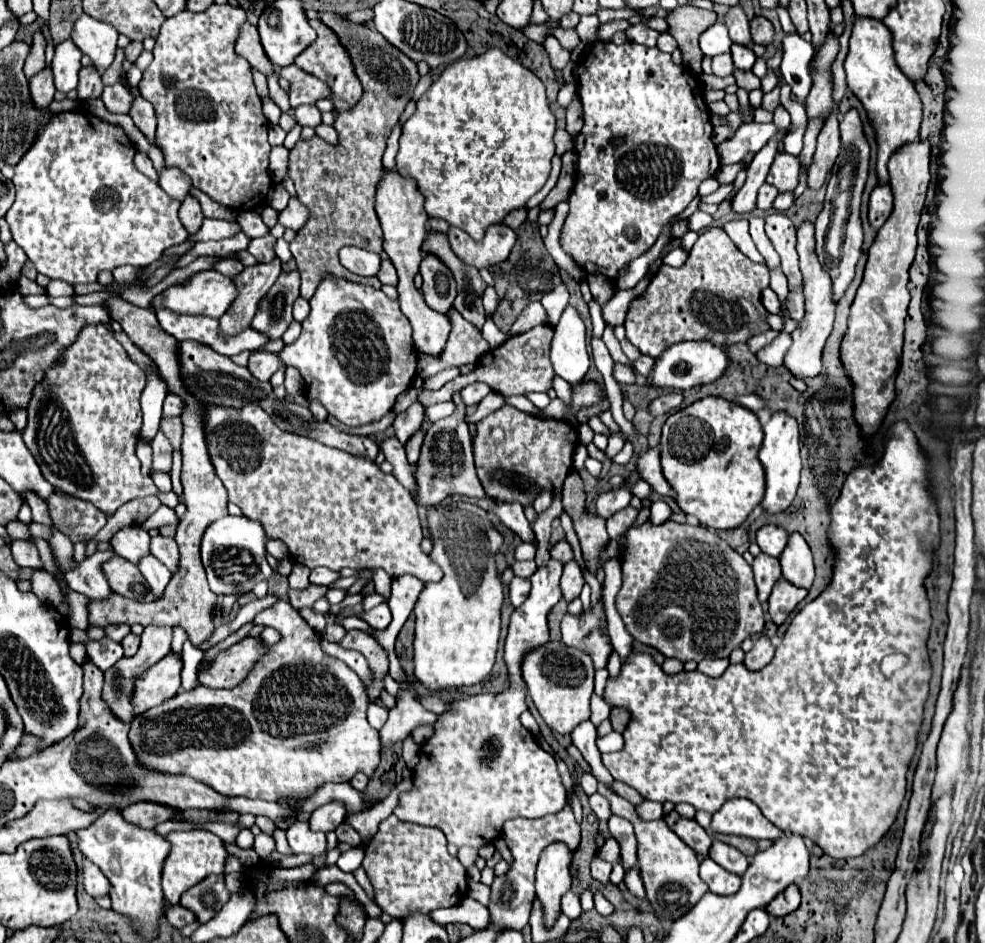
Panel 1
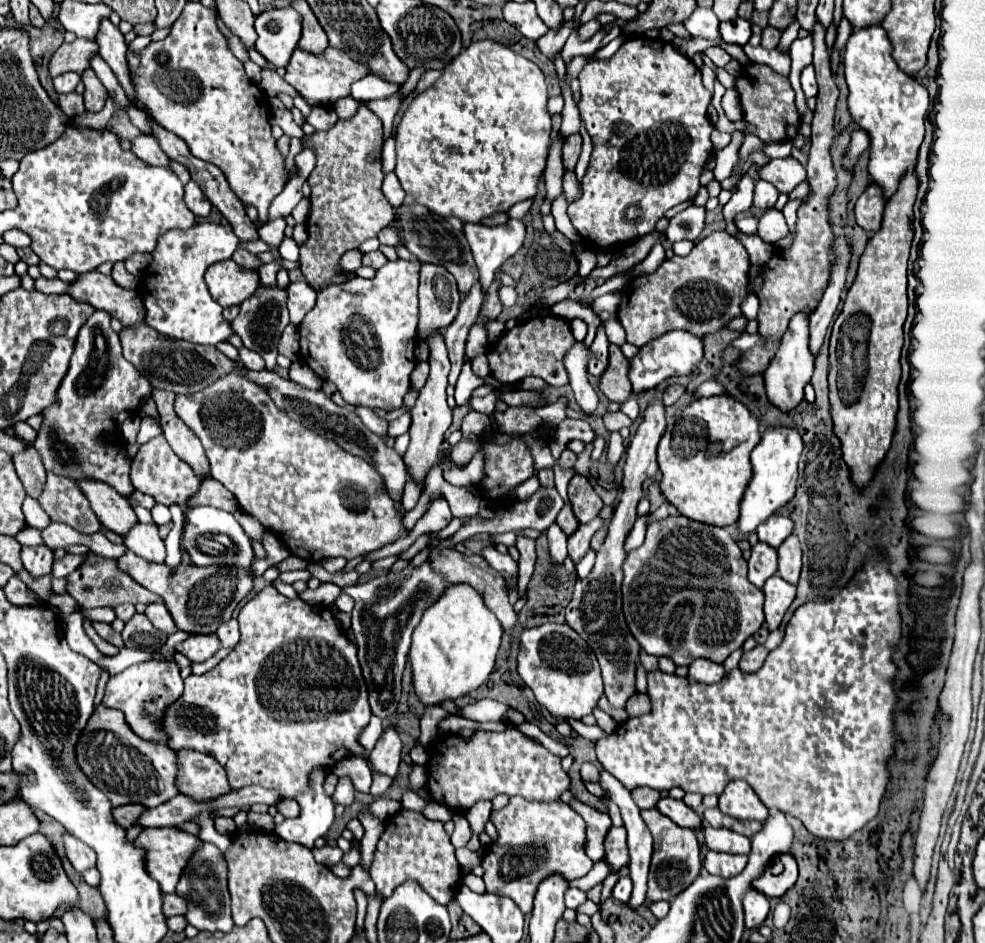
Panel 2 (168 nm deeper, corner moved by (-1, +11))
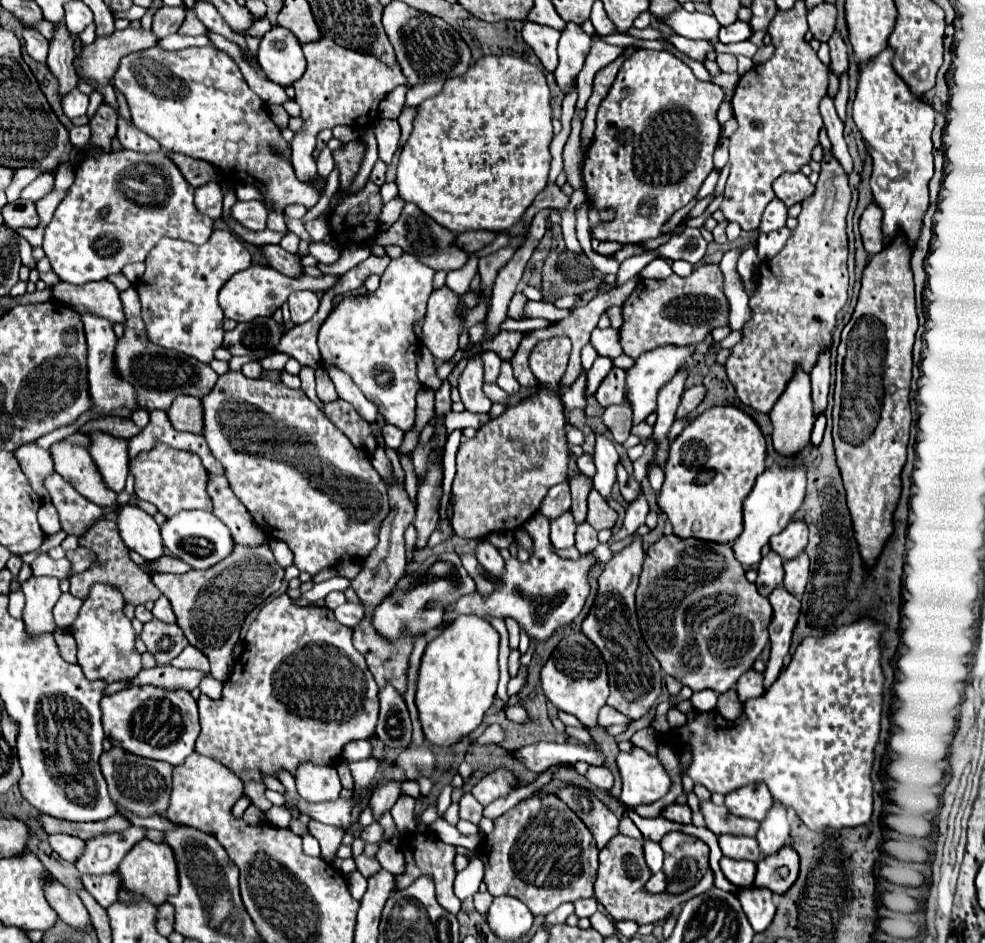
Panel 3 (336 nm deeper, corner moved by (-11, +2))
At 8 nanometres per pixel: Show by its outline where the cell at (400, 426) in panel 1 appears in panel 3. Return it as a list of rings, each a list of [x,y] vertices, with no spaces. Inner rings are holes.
[[[384,425],[384,443],[386,443],[386,447],[398,449],[402,445],[402,439],[404,439],[404,431],[400,431],[394,425]]]

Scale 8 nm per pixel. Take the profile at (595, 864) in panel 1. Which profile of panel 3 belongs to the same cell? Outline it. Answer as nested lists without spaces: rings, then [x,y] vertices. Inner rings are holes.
[[[568,785],[560,793],[556,793],[576,815],[584,821],[584,825],[592,831],[594,841],[598,849],[604,849],[606,843],[618,833],[618,819],[614,813],[608,811],[606,805],[602,805],[588,789],[582,789],[578,785]]]

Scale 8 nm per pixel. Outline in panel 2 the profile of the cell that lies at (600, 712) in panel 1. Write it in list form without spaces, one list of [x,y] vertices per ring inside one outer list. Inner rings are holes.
[[[594,710],[594,716],[596,716],[596,720],[598,720],[598,726],[606,732],[606,734],[612,734],[616,728],[618,728],[618,722],[616,720],[612,720],[608,714],[604,714],[602,710]]]

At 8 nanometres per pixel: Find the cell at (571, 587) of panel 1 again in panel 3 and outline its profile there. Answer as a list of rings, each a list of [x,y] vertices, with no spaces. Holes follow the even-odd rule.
[[[584,521],[576,531],[576,549],[580,551],[580,555],[588,555],[598,547],[598,543],[598,531]]]

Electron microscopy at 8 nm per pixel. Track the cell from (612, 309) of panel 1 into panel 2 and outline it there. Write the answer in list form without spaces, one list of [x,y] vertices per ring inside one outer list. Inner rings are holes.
[[[601,323],[597,329],[596,337],[590,346],[590,366],[586,368],[588,374],[600,376],[608,366],[608,342],[604,336],[604,326]]]

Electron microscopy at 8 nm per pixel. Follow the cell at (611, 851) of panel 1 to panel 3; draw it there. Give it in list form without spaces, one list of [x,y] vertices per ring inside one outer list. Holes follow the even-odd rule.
[[[616,835],[608,841],[608,845],[600,851],[600,867],[598,867],[598,883],[594,885],[594,897],[608,909],[608,913],[612,915],[612,919],[616,921],[624,921],[624,919],[632,919],[638,925],[644,923],[658,923],[664,921],[680,903],[684,903],[686,899],[690,899],[696,893],[704,893],[714,885],[714,871],[708,869],[704,879],[692,889],[686,891],[684,895],[672,897],[672,895],[644,895],[644,883],[650,879],[650,871],[648,865],[644,863],[644,855],[642,855],[642,841],[630,839],[626,835]]]

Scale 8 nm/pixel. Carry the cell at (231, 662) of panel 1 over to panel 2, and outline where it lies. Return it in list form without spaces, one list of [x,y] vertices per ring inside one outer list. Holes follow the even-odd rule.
[[[188,636],[184,642],[176,644],[176,652],[184,654],[190,662],[204,662],[220,648],[218,638],[212,636]]]

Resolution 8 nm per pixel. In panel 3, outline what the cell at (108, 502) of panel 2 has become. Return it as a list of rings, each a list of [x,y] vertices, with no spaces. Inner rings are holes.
[[[58,441],[50,447],[50,453],[54,459],[56,473],[60,473],[80,495],[88,497],[102,509],[112,507],[114,513],[120,511],[118,493],[104,483],[96,463],[92,463],[92,457],[86,449],[68,441]]]

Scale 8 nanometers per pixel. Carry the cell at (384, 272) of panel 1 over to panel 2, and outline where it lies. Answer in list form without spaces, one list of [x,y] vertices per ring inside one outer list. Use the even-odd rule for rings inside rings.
[[[380,250],[368,252],[368,254],[362,256],[362,266],[372,266],[374,270],[378,270],[380,266],[384,266],[386,262],[388,262],[388,260],[386,260],[386,256],[384,256]]]

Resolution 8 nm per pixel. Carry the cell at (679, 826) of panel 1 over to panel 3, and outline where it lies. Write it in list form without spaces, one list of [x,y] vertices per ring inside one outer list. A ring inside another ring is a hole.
[[[672,803],[672,805],[668,805],[668,807],[662,811],[662,817],[670,819],[670,821],[676,821],[676,823],[692,823],[692,811],[690,811],[688,805]]]

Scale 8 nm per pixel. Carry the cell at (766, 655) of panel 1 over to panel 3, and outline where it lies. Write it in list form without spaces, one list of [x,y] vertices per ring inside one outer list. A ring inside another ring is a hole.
[[[756,669],[746,671],[736,683],[736,691],[738,691],[740,701],[762,695],[764,693],[764,673],[760,673]]]

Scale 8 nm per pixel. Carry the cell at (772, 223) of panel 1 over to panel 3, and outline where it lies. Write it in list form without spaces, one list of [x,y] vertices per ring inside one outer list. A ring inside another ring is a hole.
[[[788,227],[770,231],[770,233],[760,233],[758,241],[756,241],[756,249],[758,249],[758,257],[760,259],[772,259],[774,255],[778,255],[786,241],[792,237],[792,231]]]

